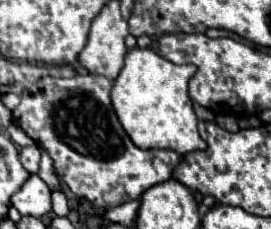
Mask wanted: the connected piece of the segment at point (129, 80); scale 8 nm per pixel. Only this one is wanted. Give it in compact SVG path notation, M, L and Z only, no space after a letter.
M134 47L126 53L124 67L112 85L112 105L122 127L140 149L174 149L186 155L206 147L198 135L196 113L188 97L188 81L194 73L194 65L176 65L150 47Z

